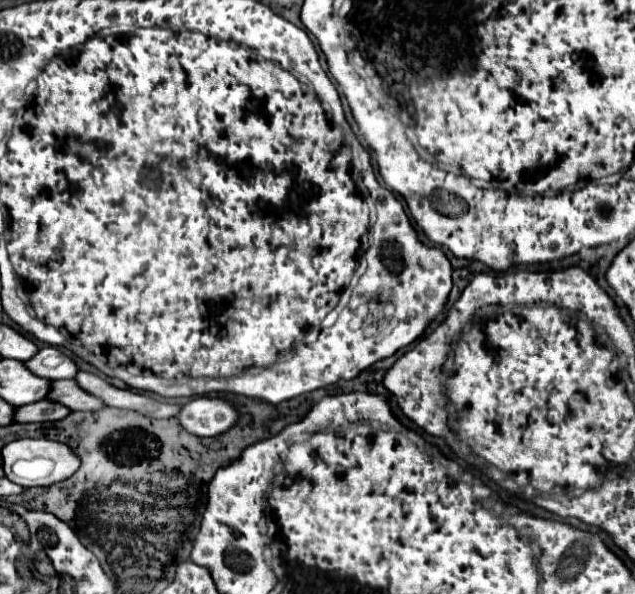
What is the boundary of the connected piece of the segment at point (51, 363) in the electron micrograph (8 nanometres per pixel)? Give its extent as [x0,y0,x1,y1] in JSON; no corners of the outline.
[25,347,79,379]

